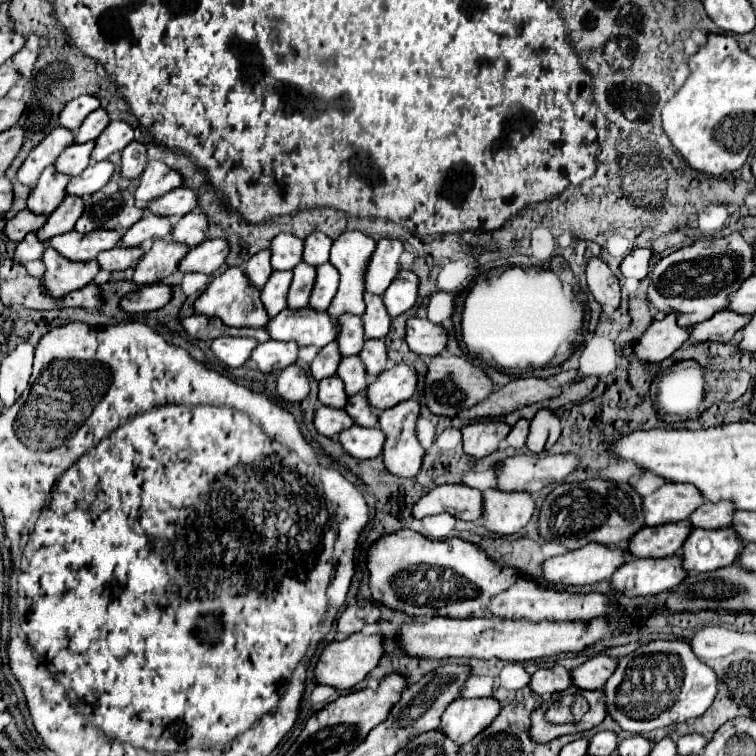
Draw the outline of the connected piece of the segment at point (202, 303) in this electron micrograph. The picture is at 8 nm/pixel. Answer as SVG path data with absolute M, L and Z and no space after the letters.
M238 266L228 268L222 276L214 278L212 284L206 288L206 292L196 300L194 308L196 308L198 314L216 316L224 324L234 326L234 328L264 328L266 320L270 320L266 308L262 308L260 290L254 288L250 284L250 280L246 280L246 274Z

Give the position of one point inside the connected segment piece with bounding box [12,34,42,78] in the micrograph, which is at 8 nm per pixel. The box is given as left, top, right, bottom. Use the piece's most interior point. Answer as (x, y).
(25, 59)

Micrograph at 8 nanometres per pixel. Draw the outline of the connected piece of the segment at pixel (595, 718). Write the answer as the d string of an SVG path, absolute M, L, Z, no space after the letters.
M582 690L582 696L586 696L586 716L582 716L582 720L578 720L578 724L570 724L570 734L584 732L584 730L598 726L608 714L606 696L602 690L594 690L594 692Z

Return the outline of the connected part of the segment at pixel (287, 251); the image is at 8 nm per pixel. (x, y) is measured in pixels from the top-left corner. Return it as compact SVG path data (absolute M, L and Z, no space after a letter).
M278 234L272 240L272 268L274 270L292 270L296 264L302 262L302 248L304 240L294 234Z

